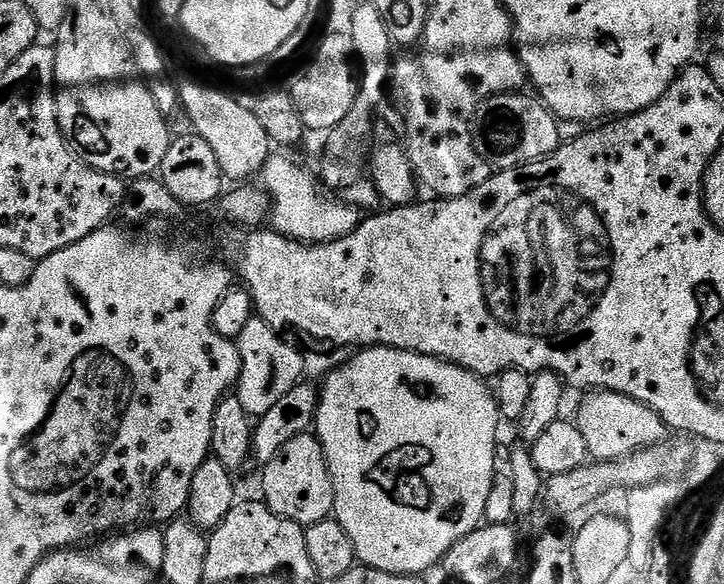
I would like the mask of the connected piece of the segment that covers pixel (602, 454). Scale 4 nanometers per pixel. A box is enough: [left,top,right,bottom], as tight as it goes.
[574,390,670,462]

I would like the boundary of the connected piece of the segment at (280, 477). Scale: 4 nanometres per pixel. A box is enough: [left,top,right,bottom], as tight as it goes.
[263,431,334,526]

